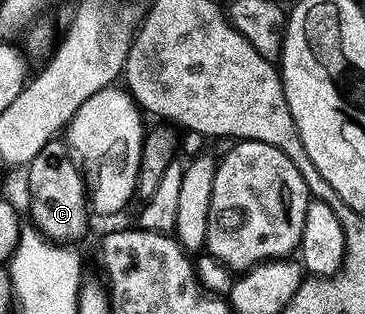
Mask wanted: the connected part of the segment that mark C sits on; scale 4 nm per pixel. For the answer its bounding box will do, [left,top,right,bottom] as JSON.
[25,140,89,245]

